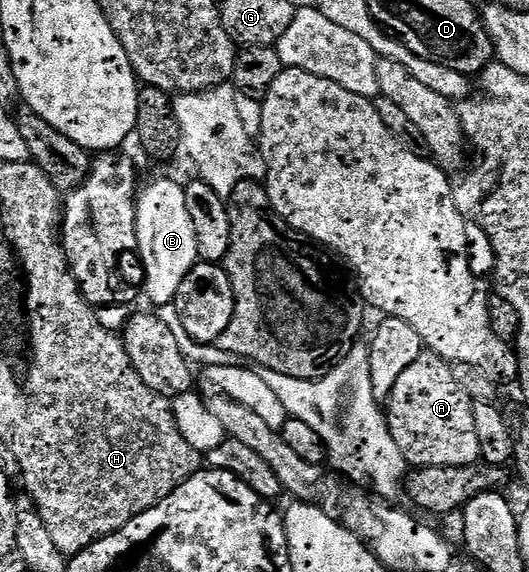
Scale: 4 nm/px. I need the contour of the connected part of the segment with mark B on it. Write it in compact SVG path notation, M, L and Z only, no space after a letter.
M154 180L138 193L136 210L136 247L146 271L144 296L154 306L173 304L181 283L200 260L196 226L188 210L185 187L174 180Z

